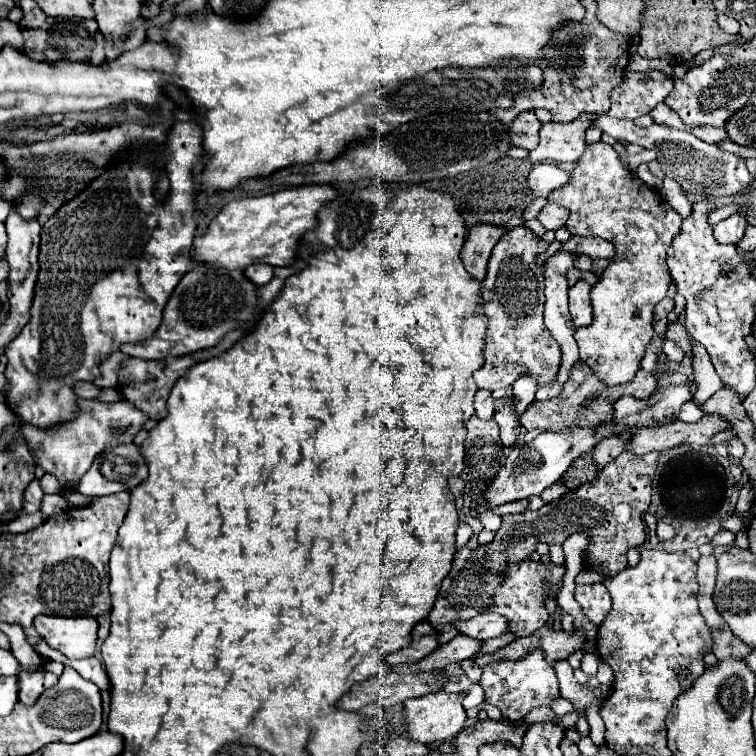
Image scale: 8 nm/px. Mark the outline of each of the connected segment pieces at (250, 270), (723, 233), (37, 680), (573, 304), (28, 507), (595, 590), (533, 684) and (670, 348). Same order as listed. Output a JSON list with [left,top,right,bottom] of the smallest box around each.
[[245,263,273,285],[713,213,747,243],[19,669,57,705],[569,279,591,327],[25,479,43,513],[575,583,611,625],[479,651,561,721],[663,341,685,363]]

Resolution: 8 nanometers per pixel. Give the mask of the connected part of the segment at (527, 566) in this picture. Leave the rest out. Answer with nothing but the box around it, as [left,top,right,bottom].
[487,561,565,635]

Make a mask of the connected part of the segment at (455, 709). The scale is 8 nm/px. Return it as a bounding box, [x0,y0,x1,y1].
[405,690,467,743]

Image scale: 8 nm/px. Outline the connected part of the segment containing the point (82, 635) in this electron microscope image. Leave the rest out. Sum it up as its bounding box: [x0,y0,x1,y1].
[33,615,97,659]

